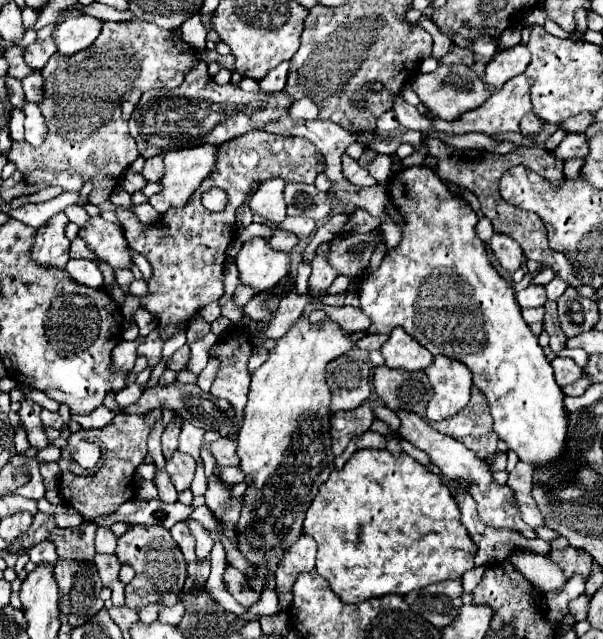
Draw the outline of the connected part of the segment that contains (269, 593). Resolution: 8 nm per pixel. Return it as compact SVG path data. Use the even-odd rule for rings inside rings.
M268 572L267 578L268 582L263 588L259 602L250 607L247 614L241 615L239 618L248 622L255 620L259 615L272 615L278 611L278 597L275 592L275 574Z

